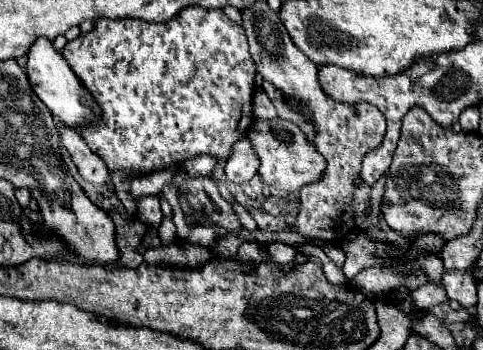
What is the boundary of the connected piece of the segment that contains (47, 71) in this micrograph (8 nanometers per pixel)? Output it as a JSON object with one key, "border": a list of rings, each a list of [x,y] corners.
{"border":[[[37,38],[37,42],[33,42],[33,46],[27,52],[25,72],[27,72],[29,84],[35,90],[35,94],[39,96],[39,100],[51,110],[53,118],[63,122],[65,126],[79,130],[81,126],[85,126],[85,122],[89,122],[97,114],[97,106],[95,106],[93,98],[89,98],[89,92],[85,88],[81,88],[75,74],[69,70],[69,64],[61,56],[61,52],[55,50],[55,46],[49,38]]]}

